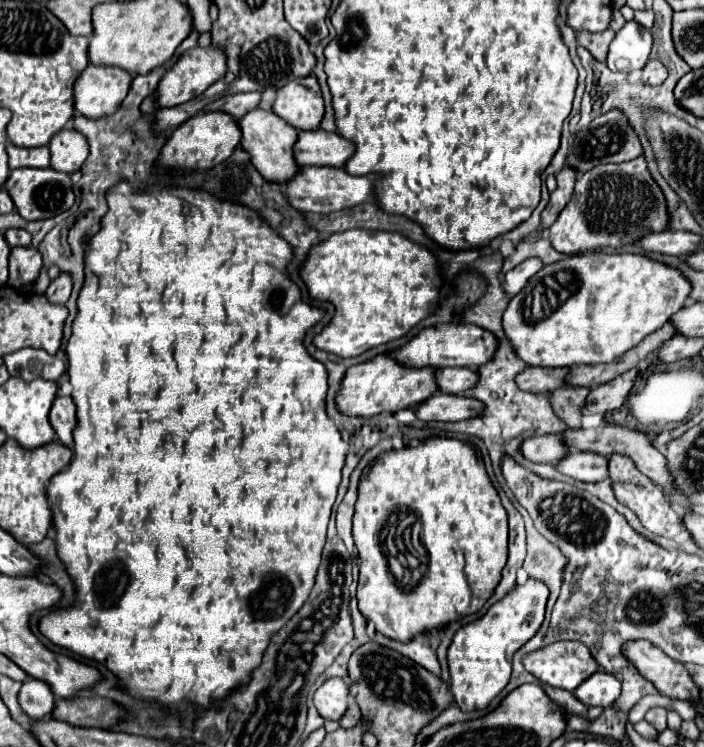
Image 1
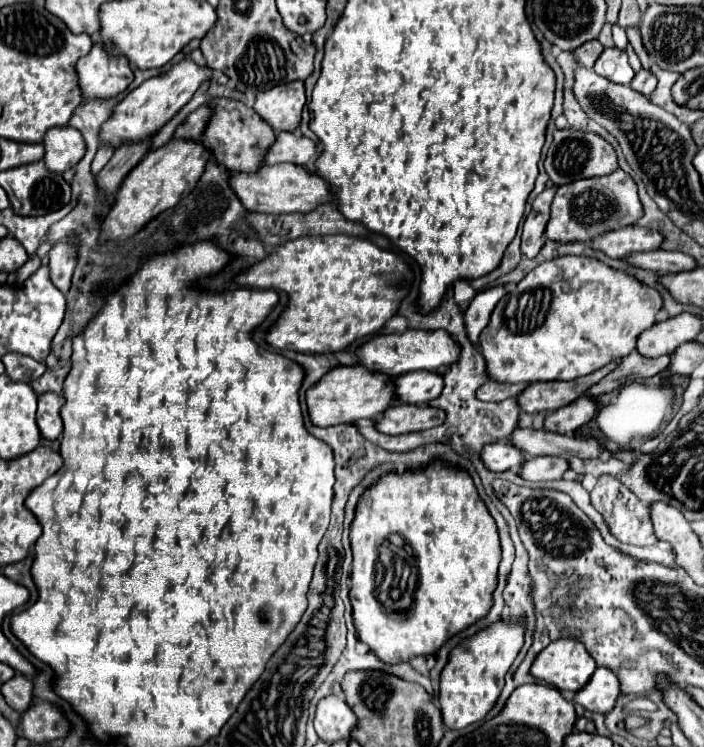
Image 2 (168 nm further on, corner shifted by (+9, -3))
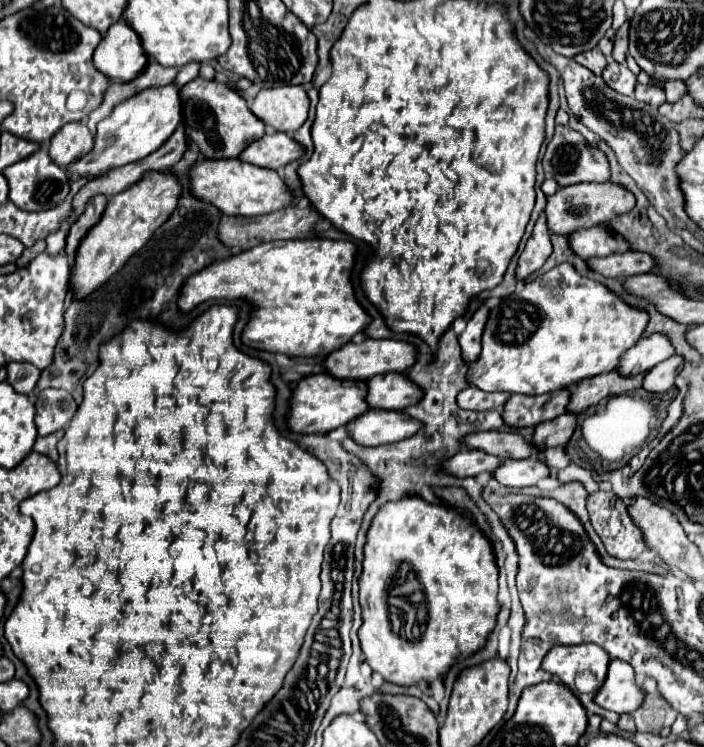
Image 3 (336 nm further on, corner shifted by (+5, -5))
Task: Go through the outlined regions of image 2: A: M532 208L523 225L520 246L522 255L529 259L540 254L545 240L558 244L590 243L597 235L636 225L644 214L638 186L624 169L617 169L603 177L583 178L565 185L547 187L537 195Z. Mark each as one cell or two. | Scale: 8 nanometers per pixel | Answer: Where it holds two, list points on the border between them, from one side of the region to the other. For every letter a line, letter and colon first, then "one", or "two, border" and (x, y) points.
A: two, border (558, 186), (552, 198), (549, 218), (543, 231), (546, 239)

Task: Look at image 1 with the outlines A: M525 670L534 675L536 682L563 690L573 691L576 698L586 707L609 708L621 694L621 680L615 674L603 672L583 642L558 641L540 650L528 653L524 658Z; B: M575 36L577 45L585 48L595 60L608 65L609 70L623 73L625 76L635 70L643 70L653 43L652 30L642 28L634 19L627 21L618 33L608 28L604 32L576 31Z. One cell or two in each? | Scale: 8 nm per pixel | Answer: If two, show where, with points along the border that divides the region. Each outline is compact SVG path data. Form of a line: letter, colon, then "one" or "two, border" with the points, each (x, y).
A: two, border (599, 670), (596, 670), (584, 679), (573, 691)
B: two, border (615, 33), (608, 45), (605, 62)

